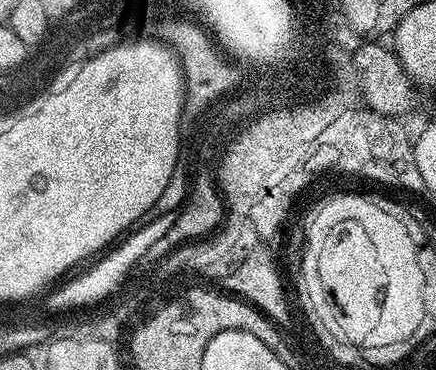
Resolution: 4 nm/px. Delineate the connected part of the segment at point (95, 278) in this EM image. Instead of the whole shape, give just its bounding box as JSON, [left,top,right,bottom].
[42,210,179,315]

